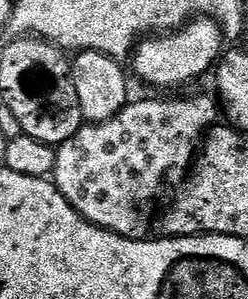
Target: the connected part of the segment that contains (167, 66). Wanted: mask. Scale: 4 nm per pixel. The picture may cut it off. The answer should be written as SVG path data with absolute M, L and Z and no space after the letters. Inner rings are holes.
M198 17L171 33L152 35L141 40L130 58L131 72L136 72L146 84L157 85L160 89L184 85L187 81L198 80L212 64L213 68L221 60L225 52L224 44L226 38L219 25L208 17Z

